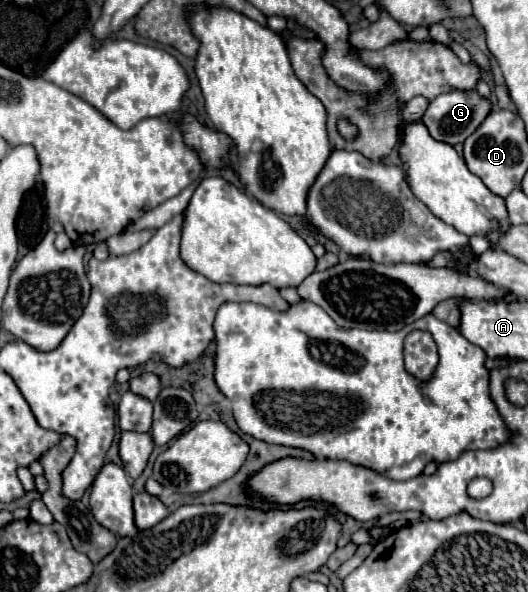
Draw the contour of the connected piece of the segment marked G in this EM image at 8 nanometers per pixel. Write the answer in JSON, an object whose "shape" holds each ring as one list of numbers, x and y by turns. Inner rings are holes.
{"shape":[[451,90,429,102,421,122,427,126,431,138,455,146,455,144,463,144,463,140,469,138,477,130,477,126,487,118,489,112,491,112,491,100,481,98,477,90,469,90,469,92]]}

